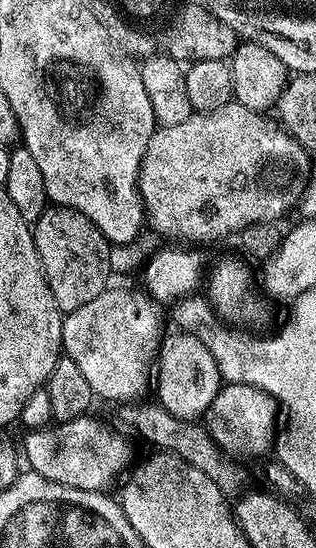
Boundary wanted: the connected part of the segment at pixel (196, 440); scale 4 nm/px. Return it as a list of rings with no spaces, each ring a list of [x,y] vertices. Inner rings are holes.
[[[141,403],[130,408],[133,410],[129,413],[129,421],[133,424],[135,432],[145,440],[157,444],[161,448],[158,450],[178,457],[180,461],[185,461],[191,467],[203,471],[203,475],[207,475],[207,479],[211,479],[211,483],[215,483],[215,487],[219,487],[219,491],[223,491],[230,499],[240,498],[250,488],[249,473],[241,466],[244,464],[238,458],[225,453],[219,447],[219,443],[215,443],[215,439],[204,424],[179,419],[168,413],[159,403],[145,404]]]

